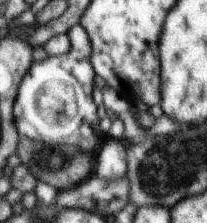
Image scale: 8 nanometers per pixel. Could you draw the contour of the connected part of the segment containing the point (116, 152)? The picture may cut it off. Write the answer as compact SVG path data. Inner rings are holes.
M110 140L102 150L97 150L94 174L100 180L127 177L127 149L119 140Z

